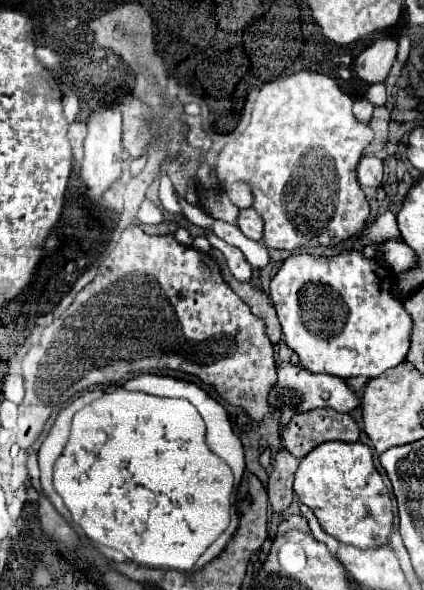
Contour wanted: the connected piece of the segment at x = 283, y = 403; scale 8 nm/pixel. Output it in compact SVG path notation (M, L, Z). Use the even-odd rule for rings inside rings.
M284 362L276 368L278 372L278 382L272 386L272 392L268 394L268 404L276 410L280 410L280 428L286 428L290 418L300 412L316 410L316 408L332 408L336 412L352 412L358 408L360 400L354 390L348 388L346 380L328 376L328 374L312 374L306 368L300 368L296 364Z

